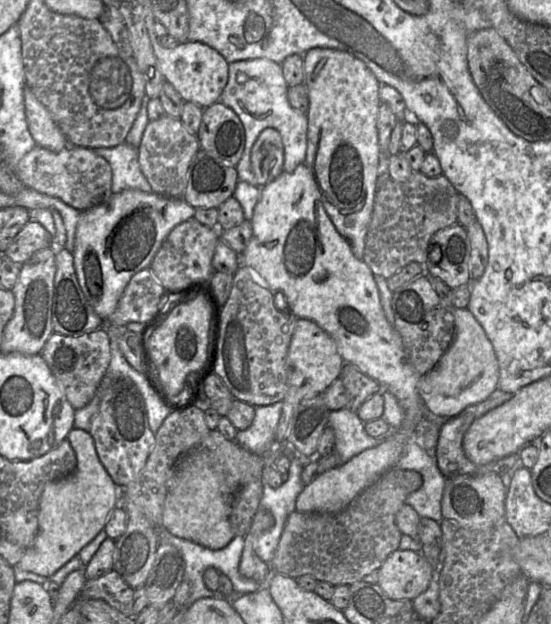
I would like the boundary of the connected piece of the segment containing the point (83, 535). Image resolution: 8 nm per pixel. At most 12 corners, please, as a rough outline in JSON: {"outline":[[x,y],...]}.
{"outline":[[89,432],[76,469],[44,487],[16,565],[47,578],[104,529],[118,487]]}

